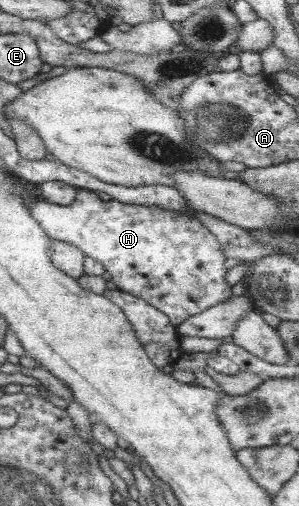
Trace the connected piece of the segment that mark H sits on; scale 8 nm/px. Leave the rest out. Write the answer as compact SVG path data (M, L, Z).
M79 187L74 202L68 206L32 197L25 203L51 239L73 244L85 256L103 264L118 289L140 297L161 310L175 327L188 317L226 302L233 296L231 286L225 279L228 269L224 267L224 261L227 258L221 251L218 239L197 218L159 206L124 204L114 199L104 201L98 197L98 193Z

